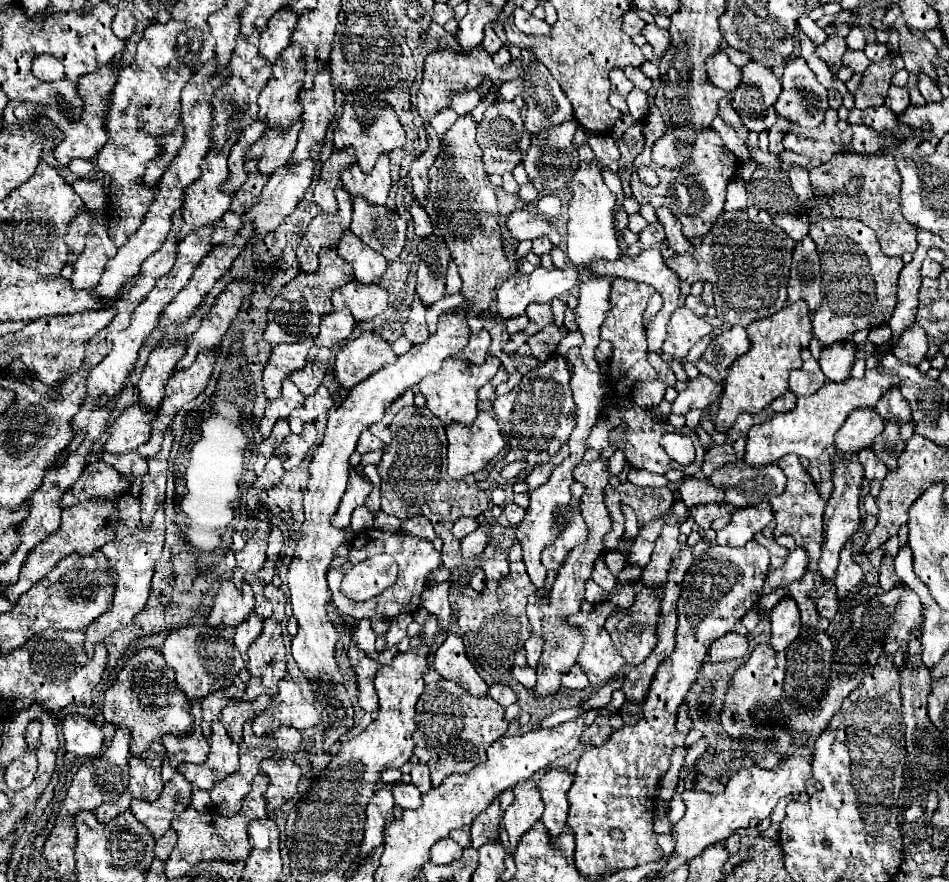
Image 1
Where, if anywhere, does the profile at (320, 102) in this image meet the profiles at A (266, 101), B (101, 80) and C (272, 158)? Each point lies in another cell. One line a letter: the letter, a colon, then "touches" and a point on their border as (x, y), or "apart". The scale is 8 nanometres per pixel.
A: touches (300, 104)
B: apart
C: touches (296, 142)

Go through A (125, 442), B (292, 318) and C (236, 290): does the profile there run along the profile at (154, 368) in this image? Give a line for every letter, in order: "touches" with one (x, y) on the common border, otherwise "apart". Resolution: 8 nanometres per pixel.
A: touches (144, 406)
B: apart
C: touches (183, 354)

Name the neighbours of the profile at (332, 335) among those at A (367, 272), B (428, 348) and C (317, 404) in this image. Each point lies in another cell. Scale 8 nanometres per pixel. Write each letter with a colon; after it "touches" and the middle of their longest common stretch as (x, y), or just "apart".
A: apart
B: apart
C: apart

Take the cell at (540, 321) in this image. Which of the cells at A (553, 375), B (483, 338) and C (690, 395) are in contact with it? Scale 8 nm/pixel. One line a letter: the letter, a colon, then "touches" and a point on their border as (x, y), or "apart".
A: apart
B: apart
C: apart

